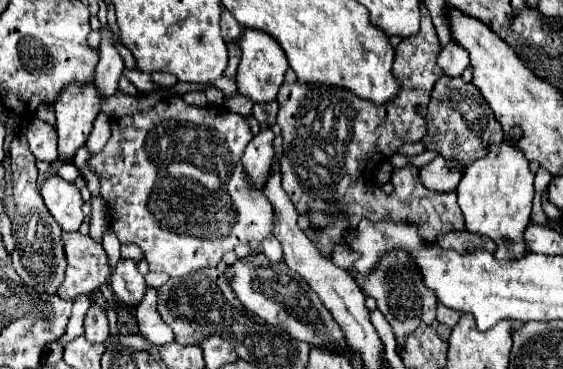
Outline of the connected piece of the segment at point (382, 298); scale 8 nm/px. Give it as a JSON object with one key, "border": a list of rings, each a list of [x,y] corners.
{"border":[[[389,251],[389,255],[385,255],[385,259],[381,259],[381,267],[377,267],[377,271],[373,271],[373,275],[369,275],[369,279],[361,279],[361,275],[357,275],[355,281],[365,295],[369,295],[377,301],[377,309],[385,315],[385,319],[391,323],[391,327],[395,331],[397,345],[403,345],[405,337],[413,329],[417,329],[421,323],[435,321],[437,301],[433,299],[433,295],[429,295],[429,291],[425,291],[425,283],[421,281],[421,271],[417,271],[417,267],[413,267],[413,259],[409,259],[409,255],[405,255],[405,251]]]}

